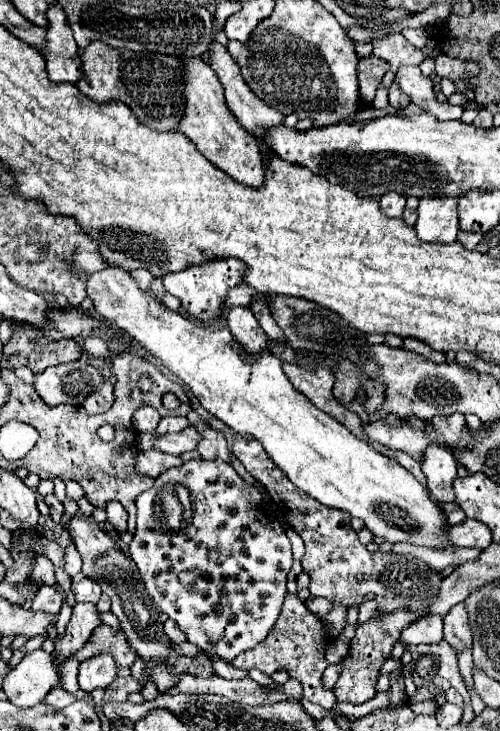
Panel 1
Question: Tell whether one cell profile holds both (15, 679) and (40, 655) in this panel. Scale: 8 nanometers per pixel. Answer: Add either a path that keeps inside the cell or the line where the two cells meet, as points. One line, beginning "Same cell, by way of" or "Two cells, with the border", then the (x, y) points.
Same cell, by way of (27, 666)

